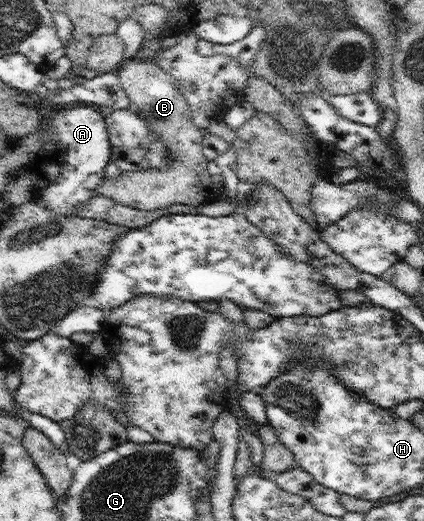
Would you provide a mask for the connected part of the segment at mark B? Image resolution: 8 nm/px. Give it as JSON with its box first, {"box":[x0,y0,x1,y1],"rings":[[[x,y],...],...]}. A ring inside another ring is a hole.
{"box":[96,57,213,211],"rings":[[[139,57],[125,59],[115,69],[115,73],[129,97],[131,109],[149,124],[149,130],[159,136],[169,148],[171,163],[165,169],[124,171],[119,175],[119,179],[108,175],[96,189],[96,195],[113,198],[123,205],[143,211],[162,209],[176,203],[184,203],[195,208],[207,202],[213,183],[211,175],[207,172],[204,152],[206,132],[191,123],[189,105],[180,87],[181,81],[165,73],[157,64]]]}

